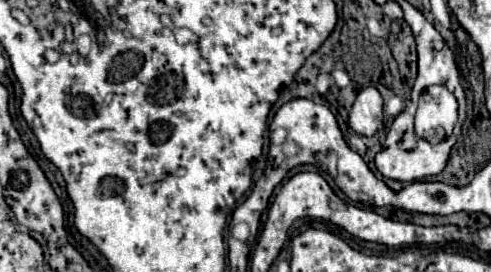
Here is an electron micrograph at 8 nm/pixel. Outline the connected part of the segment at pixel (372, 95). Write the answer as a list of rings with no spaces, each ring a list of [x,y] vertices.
[[[364,88],[356,96],[348,124],[362,136],[374,136],[382,128],[382,96],[376,88]]]

